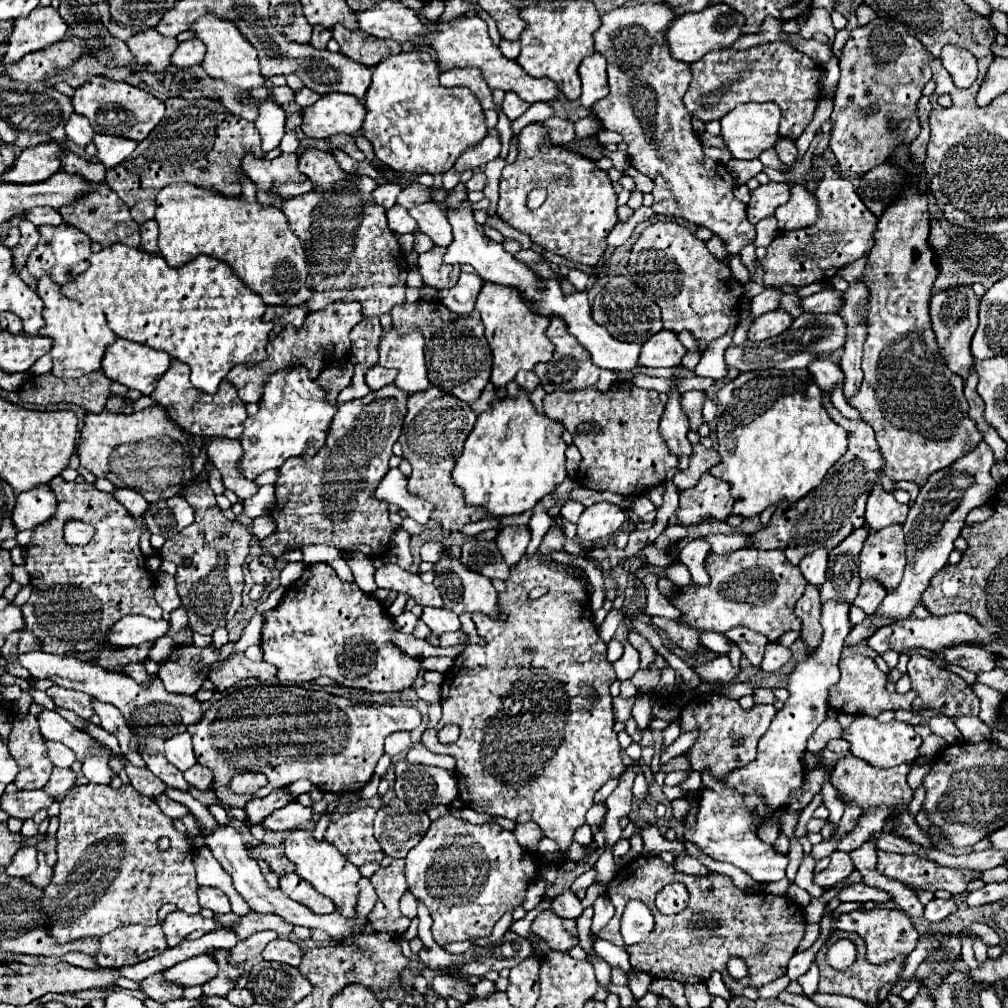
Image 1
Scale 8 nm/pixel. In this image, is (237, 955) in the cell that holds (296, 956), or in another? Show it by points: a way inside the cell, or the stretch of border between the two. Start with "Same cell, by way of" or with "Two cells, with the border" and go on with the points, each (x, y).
Two cells, with the border (263, 960), (263, 948), (266, 947), (266, 945), (270, 941), (279, 938)

